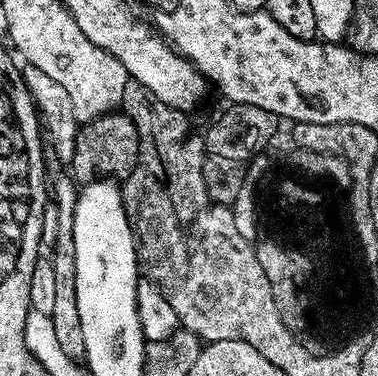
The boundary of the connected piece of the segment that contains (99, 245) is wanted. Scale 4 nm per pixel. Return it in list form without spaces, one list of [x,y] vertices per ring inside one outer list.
[[[92,181],[85,187],[88,188],[86,188],[85,191],[83,188],[76,197],[76,208],[72,214],[72,233],[70,236],[70,246],[72,248],[72,256],[74,257],[74,265],[76,266],[76,300],[78,301],[78,317],[80,318],[80,323],[96,323],[96,319],[104,319],[104,323],[108,323],[108,335],[104,335],[104,339],[128,339],[128,335],[124,335],[124,331],[136,331],[136,321],[140,318],[140,313],[136,309],[138,240],[133,232],[128,212],[124,209],[124,197],[121,188],[117,186],[117,184],[115,187],[115,185],[112,184],[112,181]]]

